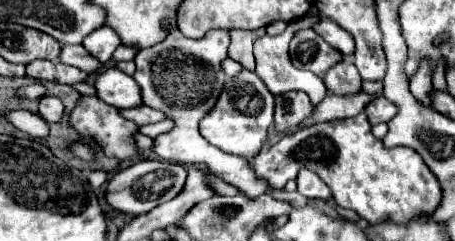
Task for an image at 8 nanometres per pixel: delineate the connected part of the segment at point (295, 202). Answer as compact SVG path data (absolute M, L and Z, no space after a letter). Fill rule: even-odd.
M175 28L175 30L169 32L169 36L163 42L137 52L137 56L135 56L137 70L133 74L133 80L141 88L143 104L161 110L175 124L169 132L163 132L153 140L153 152L161 160L171 160L171 162L179 162L179 164L185 164L185 162L189 162L189 164L207 164L207 168L215 176L223 178L231 186L237 186L247 196L255 198L255 196L261 196L261 194L271 194L277 200L291 202L293 208L313 206L313 208L319 208L321 212L325 212L333 220L347 222L325 200L305 198L297 190L287 192L283 188L273 188L265 178L259 178L255 174L249 160L225 154L223 150L211 146L199 134L199 122L215 108L215 104L217 104L217 100L219 100L219 96L225 88L227 76L221 68L221 62L227 58L227 48L229 48L229 32L227 30L211 30L211 32L207 32L207 38L193 40L193 38L183 36Z

